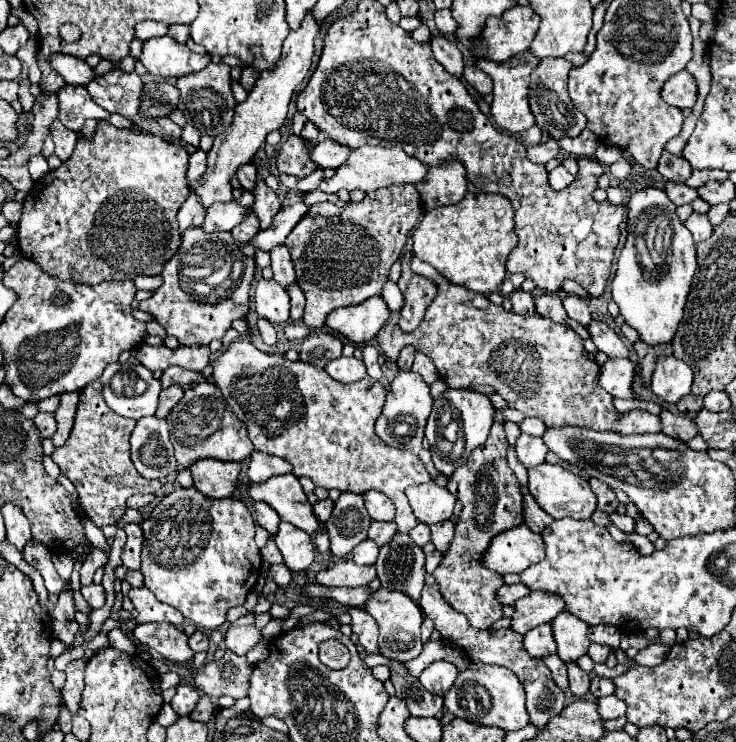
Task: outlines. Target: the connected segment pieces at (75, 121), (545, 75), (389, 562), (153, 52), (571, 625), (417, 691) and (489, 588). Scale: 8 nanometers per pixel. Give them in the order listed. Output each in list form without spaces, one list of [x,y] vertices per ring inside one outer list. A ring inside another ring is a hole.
[[[66,84],[60,92],[60,116],[58,120],[72,132],[78,132],[86,120],[94,118],[94,120],[104,120],[110,114],[100,108],[88,94],[86,86],[74,86],[74,84]]]
[[[544,58],[538,62],[530,76],[530,110],[536,118],[536,124],[544,128],[554,140],[560,140],[564,136],[578,136],[586,128],[586,118],[572,106],[568,98],[566,82],[570,68],[572,64],[566,58]]]
[[[396,532],[396,536],[380,548],[380,556],[376,560],[382,586],[400,590],[418,602],[426,574],[424,558],[422,548],[412,544],[408,534]]]
[[[160,36],[142,44],[142,54],[138,60],[158,80],[176,80],[202,70],[210,62],[210,56],[194,54],[186,44],[180,44],[170,36]]]
[[[560,612],[552,622],[554,638],[558,642],[558,656],[562,662],[578,660],[588,652],[590,640],[586,636],[588,624],[570,616],[568,612]]]
[[[390,660],[390,680],[412,716],[438,716],[444,708],[442,696],[434,696],[424,690],[420,680],[408,672],[402,662]]]
[[[494,422],[488,440],[472,452],[464,466],[460,466],[446,484],[446,488],[462,502],[462,512],[456,522],[450,552],[434,570],[434,578],[440,584],[440,592],[448,600],[448,604],[454,610],[462,612],[468,622],[480,630],[488,630],[492,622],[502,618],[502,604],[496,600],[496,590],[504,584],[502,576],[484,568],[480,558],[498,532],[520,526],[524,522],[520,482],[508,468],[506,450],[508,442],[504,426],[500,422]]]

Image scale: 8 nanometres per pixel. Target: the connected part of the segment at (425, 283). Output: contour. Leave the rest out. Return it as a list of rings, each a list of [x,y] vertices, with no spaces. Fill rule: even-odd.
[[[408,250],[400,256],[400,262],[402,262],[402,276],[398,280],[398,288],[404,294],[404,306],[400,310],[398,326],[406,332],[412,332],[424,318],[426,306],[434,300],[436,286],[432,280],[416,276],[410,270],[410,252]]]

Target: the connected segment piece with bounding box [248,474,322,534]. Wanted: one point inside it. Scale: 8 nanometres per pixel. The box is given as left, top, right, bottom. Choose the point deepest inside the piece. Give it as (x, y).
(283, 493)

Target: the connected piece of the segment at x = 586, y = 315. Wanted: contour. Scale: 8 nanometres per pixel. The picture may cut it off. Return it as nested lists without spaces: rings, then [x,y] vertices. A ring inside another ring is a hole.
[[[566,296],[566,298],[564,298],[564,310],[566,310],[566,314],[568,314],[572,320],[580,322],[582,326],[586,326],[586,324],[592,320],[586,300],[582,300],[582,298],[578,298],[578,296]]]

